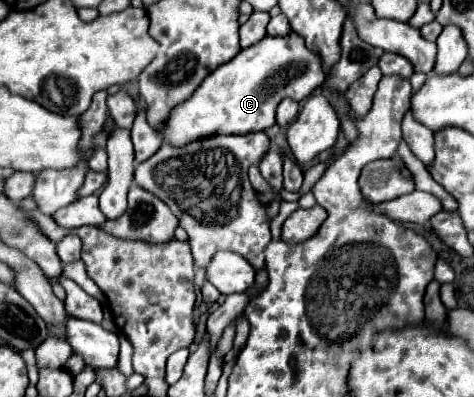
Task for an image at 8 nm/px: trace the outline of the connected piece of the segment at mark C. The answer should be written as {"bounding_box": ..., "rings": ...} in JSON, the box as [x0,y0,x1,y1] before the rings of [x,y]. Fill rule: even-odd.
{"bounding_box":[159,32,323,146],"rings":[[[293,32],[283,38],[267,36],[209,74],[193,92],[193,98],[187,98],[181,106],[173,108],[173,114],[169,114],[165,126],[161,126],[159,136],[171,146],[185,146],[217,134],[251,134],[267,130],[275,124],[275,112],[283,98],[299,102],[319,88],[323,80],[321,60],[307,50],[301,36]]]}

